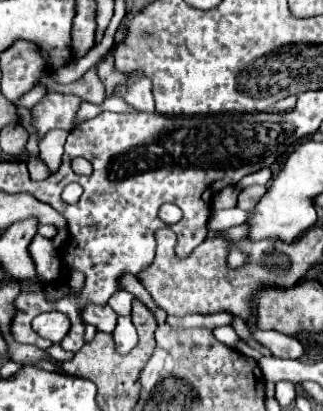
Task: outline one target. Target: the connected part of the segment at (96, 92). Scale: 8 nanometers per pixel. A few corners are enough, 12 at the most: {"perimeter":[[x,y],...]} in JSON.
{"perimeter":[[92,67],[82,79],[67,85],[45,75],[38,83],[48,92],[78,95],[102,105],[104,85]]}

